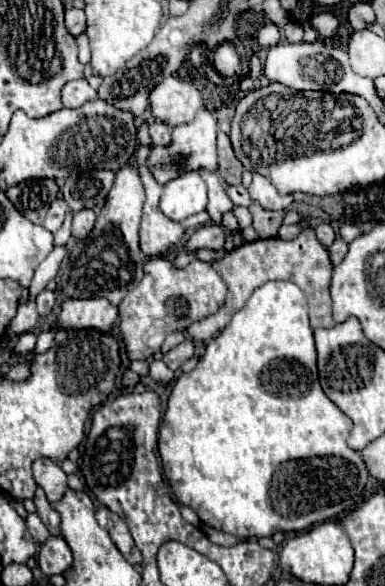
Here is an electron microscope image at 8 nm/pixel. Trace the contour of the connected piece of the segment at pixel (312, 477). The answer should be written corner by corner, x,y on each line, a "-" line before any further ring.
267,282
257,288
247,304
233,316
229,326
207,344
205,356
199,360
197,368
189,374
181,374
173,386
169,396
167,410
163,414
161,430
159,430
159,454
163,462
163,472
171,484
173,494
179,502
193,508
201,522
211,528
235,534
235,536
271,536
273,532
299,532
309,528
311,524
323,522
333,518
353,506
361,504
361,494
367,484
367,468
359,456
359,452
347,446
347,436
351,432
351,420
323,394
317,376
317,362
315,362
315,344
313,344
313,330
307,318
307,300
303,292
293,282

